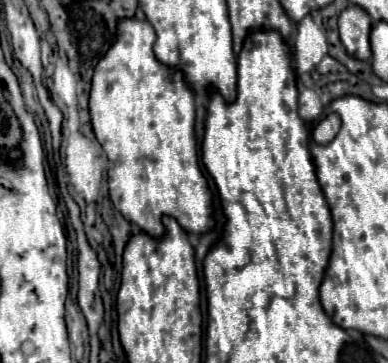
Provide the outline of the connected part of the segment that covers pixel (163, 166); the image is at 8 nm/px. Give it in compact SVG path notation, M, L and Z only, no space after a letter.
M123 17L117 25L115 45L99 59L95 65L95 73L91 79L89 93L89 113L91 113L91 129L95 139L107 153L111 161L109 169L109 197L111 203L123 213L127 221L139 225L151 237L163 235L161 217L169 215L183 225L183 229L193 233L205 233L213 227L211 219L211 193L207 181L197 163L195 149L195 103L193 91L187 85L181 69L171 69L163 65L153 53L153 25L147 19L139 17Z

